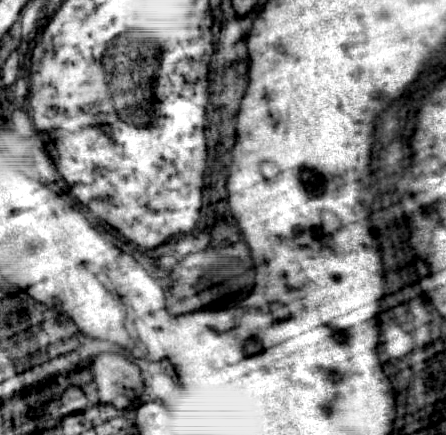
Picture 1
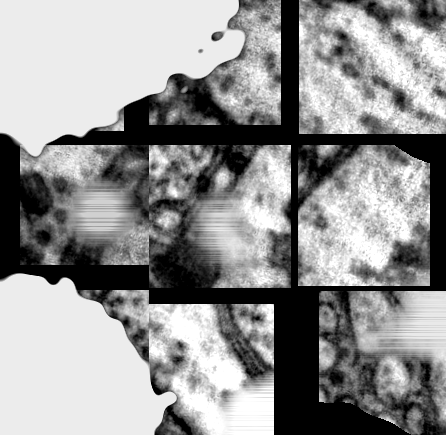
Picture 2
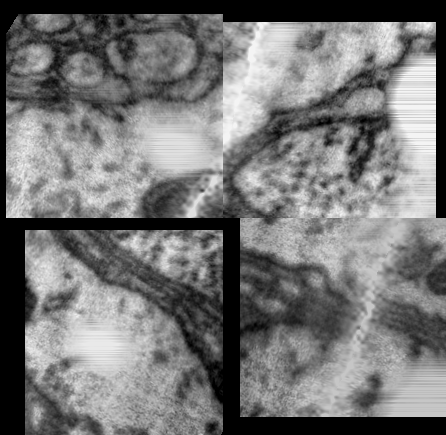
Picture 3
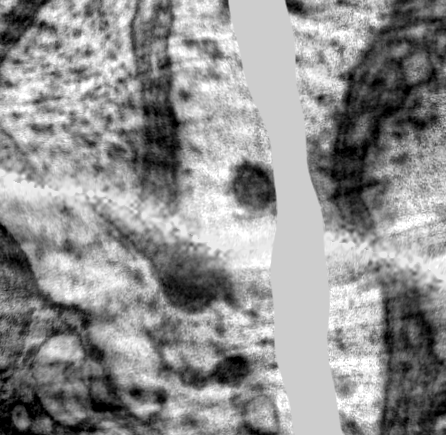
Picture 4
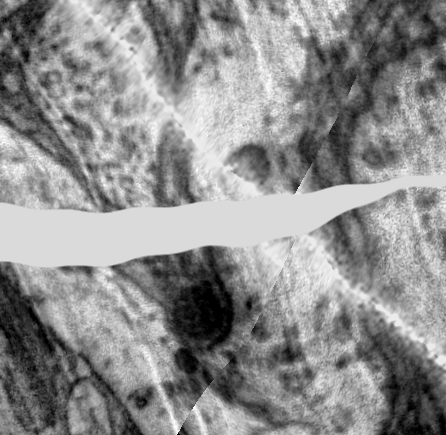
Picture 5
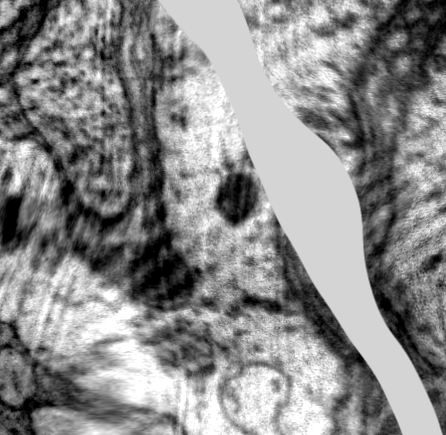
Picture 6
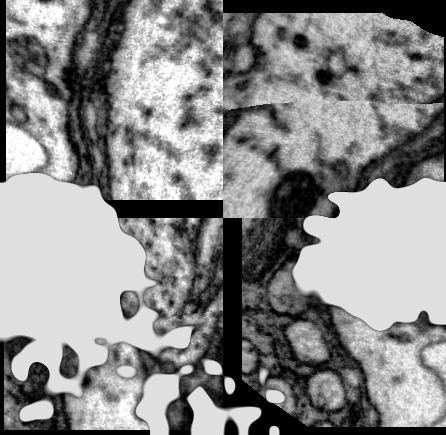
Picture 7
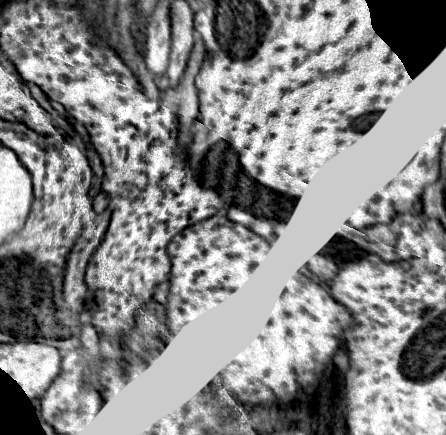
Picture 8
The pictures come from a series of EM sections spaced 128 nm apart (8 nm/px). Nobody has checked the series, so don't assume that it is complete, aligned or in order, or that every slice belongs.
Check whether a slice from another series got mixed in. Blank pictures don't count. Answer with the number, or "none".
8

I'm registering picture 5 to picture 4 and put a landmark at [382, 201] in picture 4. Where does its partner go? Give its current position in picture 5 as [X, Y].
[377, 174]

